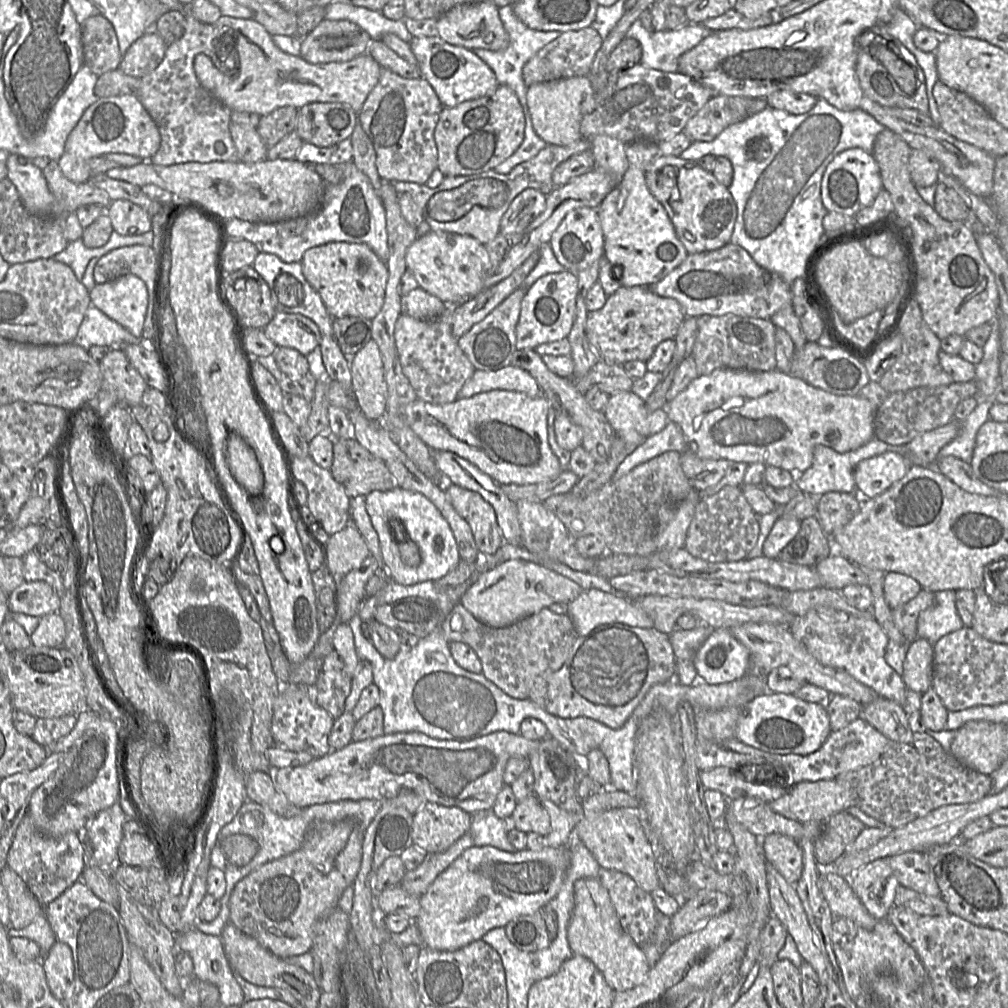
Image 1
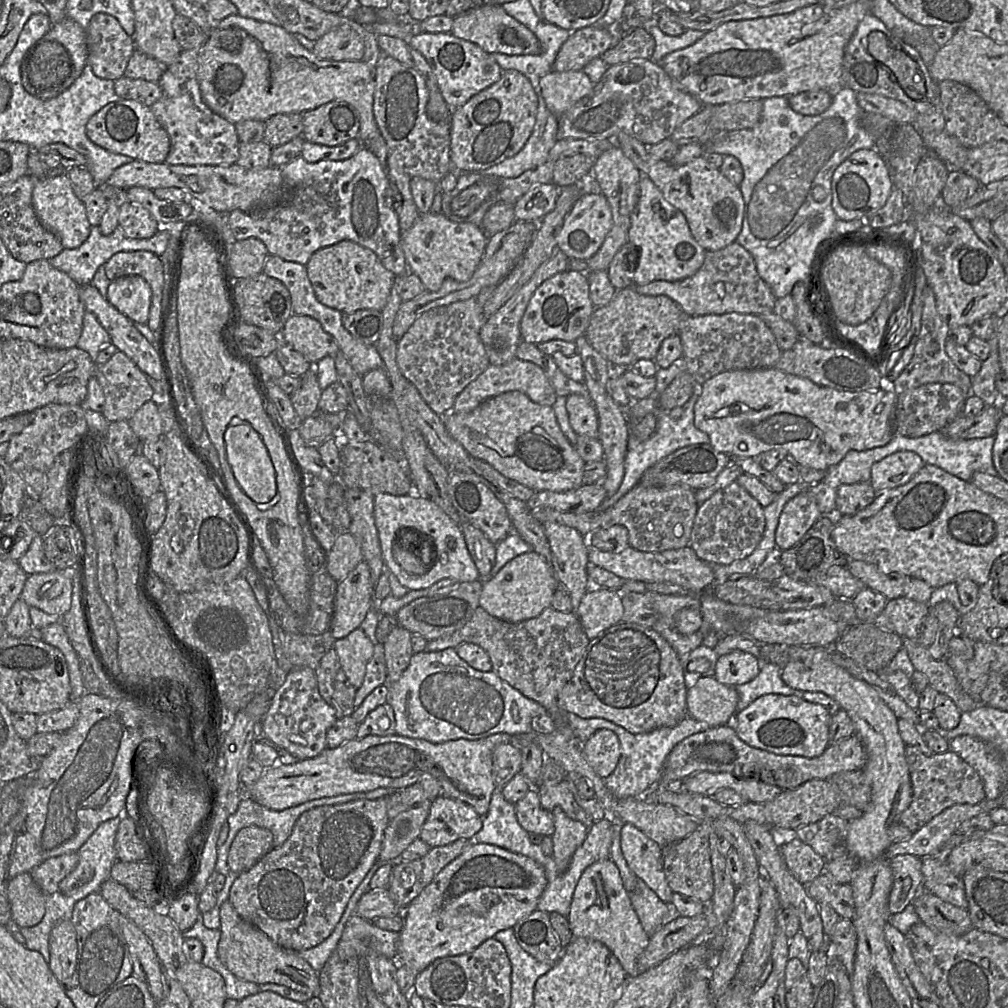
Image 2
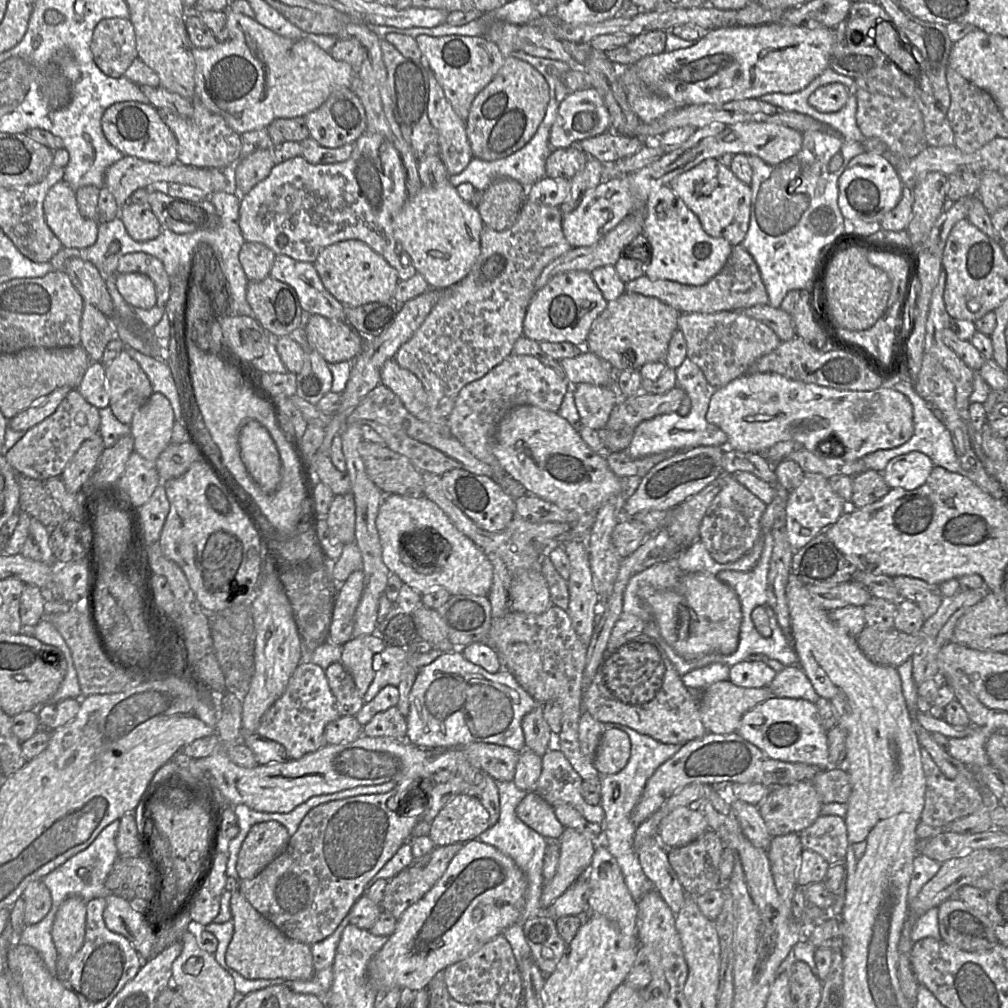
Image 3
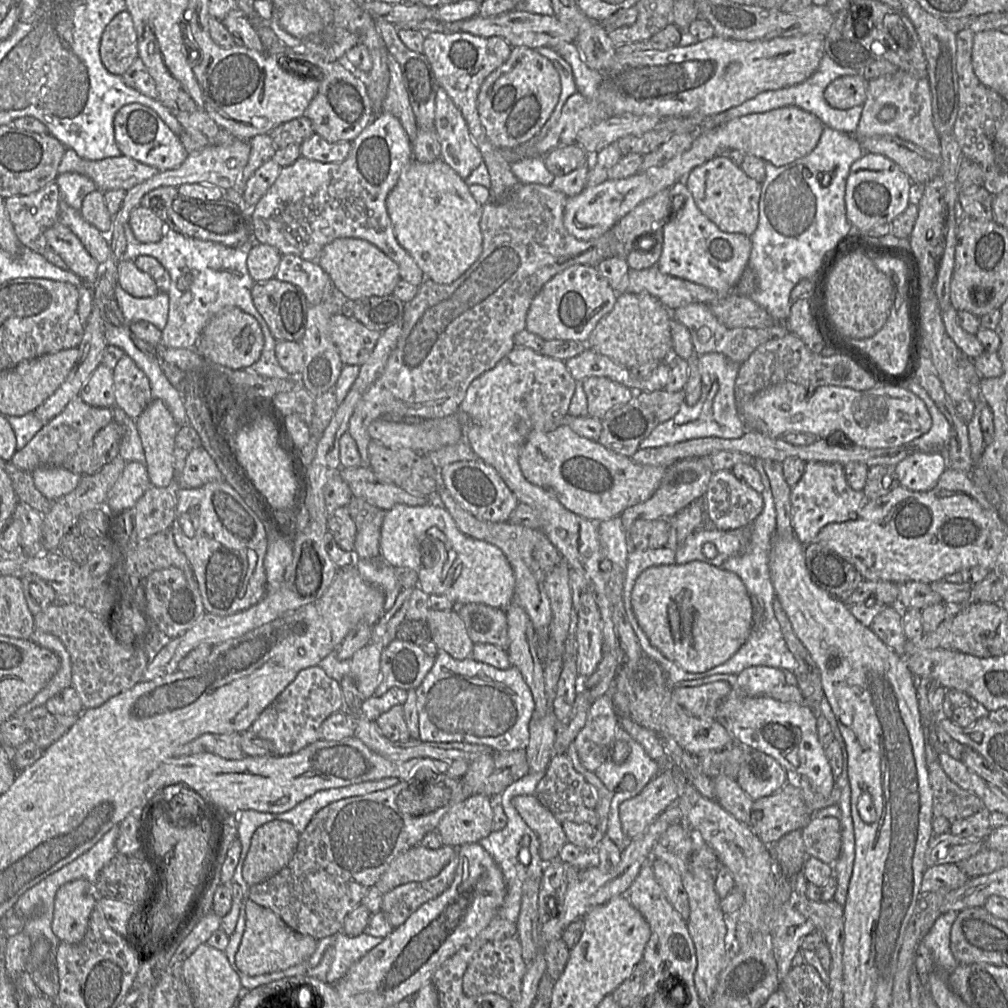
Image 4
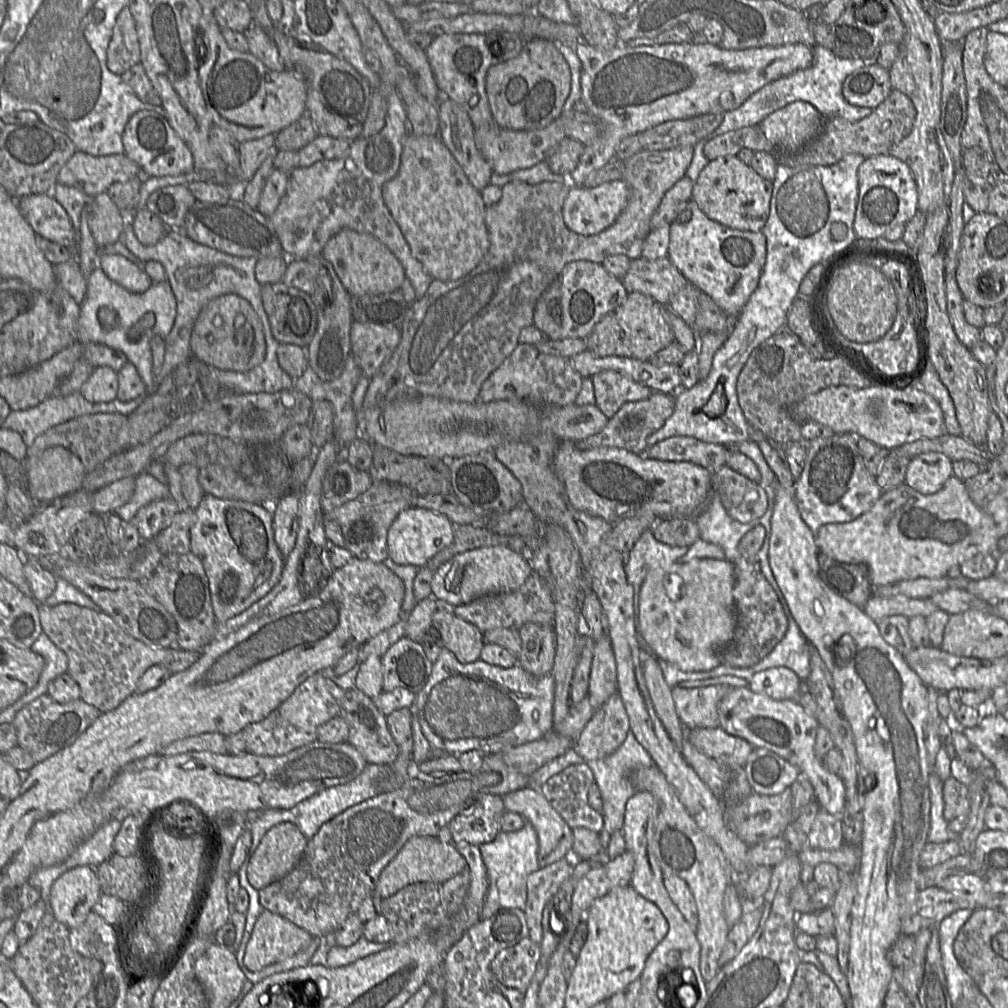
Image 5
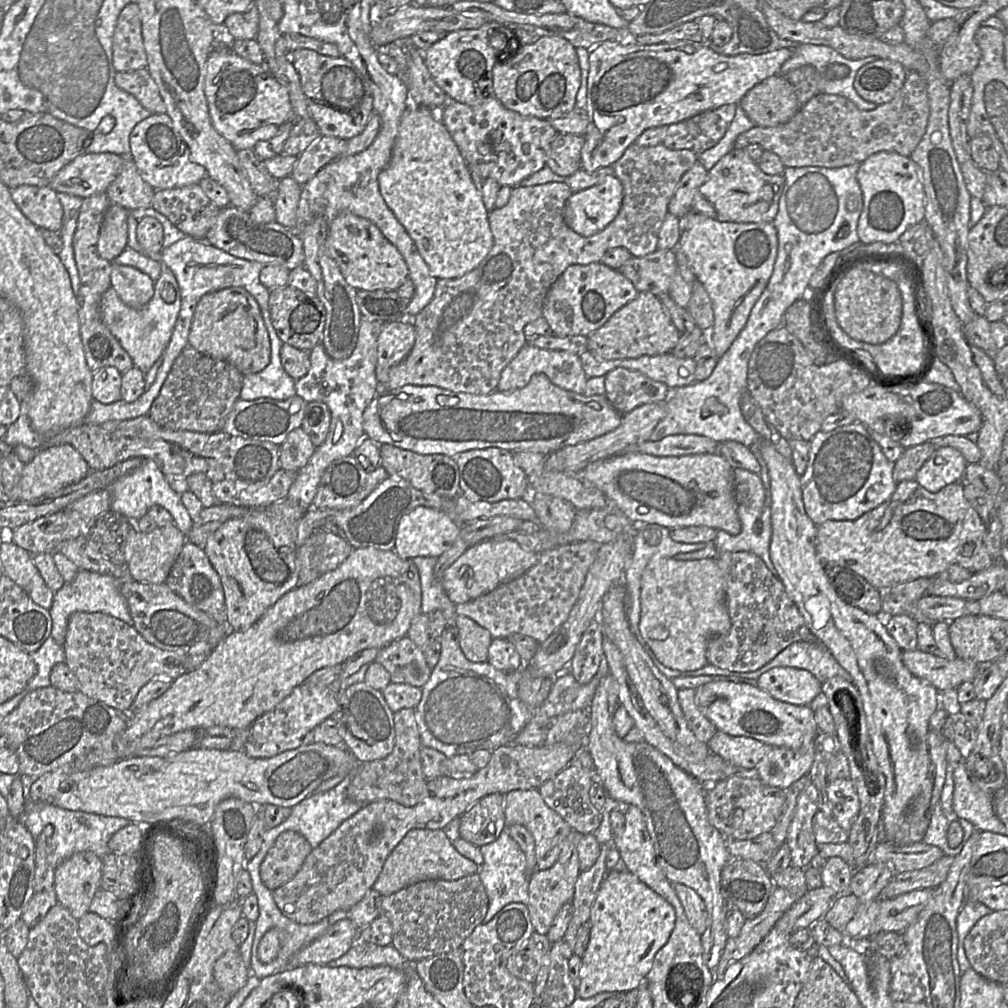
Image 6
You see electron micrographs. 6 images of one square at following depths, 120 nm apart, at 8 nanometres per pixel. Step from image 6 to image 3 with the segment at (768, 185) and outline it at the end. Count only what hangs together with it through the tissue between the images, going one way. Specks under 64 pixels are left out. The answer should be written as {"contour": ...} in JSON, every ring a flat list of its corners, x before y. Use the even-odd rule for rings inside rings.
{"contour":[[709,158,673,178,669,187,697,215,708,235,724,238,732,246,742,243,750,221,752,190,730,168]]}

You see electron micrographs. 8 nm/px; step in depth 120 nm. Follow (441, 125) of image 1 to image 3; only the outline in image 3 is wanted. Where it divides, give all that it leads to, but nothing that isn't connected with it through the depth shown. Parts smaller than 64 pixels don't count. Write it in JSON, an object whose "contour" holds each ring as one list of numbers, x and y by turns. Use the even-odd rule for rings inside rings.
{"contour":[[506,57,493,80,475,97,465,121,474,158,495,161,524,147,543,121,550,100,546,78,529,63]]}

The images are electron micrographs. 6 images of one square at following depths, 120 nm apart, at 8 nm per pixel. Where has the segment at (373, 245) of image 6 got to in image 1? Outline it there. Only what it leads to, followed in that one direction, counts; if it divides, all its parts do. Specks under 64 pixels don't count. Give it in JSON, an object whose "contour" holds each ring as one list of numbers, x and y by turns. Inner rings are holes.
{"contour":[[330,242,305,251,301,261,305,279,320,295,332,318,361,317,372,320,380,312,388,281,384,263,366,244]]}

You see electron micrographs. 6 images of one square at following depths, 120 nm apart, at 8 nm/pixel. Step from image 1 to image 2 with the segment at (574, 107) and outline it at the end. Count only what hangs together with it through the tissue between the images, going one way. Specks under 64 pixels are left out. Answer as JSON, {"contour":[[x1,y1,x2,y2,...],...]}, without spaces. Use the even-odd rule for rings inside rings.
{"contour":[[583,70,549,71,539,85,547,108,557,117,590,94,594,86]]}

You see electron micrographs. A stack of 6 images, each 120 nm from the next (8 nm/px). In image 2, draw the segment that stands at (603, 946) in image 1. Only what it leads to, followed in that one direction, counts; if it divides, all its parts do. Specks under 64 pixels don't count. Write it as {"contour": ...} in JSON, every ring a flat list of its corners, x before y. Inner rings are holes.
{"contour":[[610,857,584,870,575,887,567,918,575,938,590,938,603,943,619,960,628,976,638,975,638,959,651,937,644,931,620,872]]}

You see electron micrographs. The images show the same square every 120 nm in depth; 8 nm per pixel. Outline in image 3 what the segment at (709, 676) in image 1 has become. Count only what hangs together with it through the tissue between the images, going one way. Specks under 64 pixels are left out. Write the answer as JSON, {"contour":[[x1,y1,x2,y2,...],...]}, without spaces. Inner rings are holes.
{"contour":[[742,661,729,667,728,681,744,688,761,688,768,686,776,674,761,661]]}

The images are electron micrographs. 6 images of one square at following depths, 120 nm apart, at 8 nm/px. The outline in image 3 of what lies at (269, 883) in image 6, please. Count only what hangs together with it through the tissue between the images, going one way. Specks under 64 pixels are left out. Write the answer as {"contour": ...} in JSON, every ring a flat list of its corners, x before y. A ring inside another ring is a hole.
{"contour":[[277,821,252,825,237,855,236,870,239,878,254,878,286,848,289,839,287,829]]}

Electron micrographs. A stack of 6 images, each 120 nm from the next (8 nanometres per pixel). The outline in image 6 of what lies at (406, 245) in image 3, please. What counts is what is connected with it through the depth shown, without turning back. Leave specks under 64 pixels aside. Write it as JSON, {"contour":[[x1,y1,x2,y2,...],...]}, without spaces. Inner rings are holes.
{"contour":[[410,106,402,116,392,156,378,176,387,206,414,241,437,279,456,279,474,270,488,255,494,239,482,196,471,172,437,112]]}

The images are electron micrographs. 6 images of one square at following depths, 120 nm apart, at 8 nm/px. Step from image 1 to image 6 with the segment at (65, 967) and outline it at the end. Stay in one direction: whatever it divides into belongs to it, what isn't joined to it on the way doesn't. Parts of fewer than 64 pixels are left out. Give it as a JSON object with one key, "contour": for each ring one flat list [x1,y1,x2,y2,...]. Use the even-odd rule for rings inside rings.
{"contour":[[90,851,77,852,60,862,54,874,57,902,79,920,100,888,102,858]]}

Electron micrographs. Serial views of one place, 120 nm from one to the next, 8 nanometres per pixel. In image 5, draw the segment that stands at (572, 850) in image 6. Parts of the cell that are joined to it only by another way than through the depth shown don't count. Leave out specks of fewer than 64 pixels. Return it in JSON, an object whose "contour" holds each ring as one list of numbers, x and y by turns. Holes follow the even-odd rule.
{"contour":[[563,858,527,877,524,913,529,930,528,937,537,944,541,943,543,937,543,910,561,884,571,878,573,863,572,858]]}

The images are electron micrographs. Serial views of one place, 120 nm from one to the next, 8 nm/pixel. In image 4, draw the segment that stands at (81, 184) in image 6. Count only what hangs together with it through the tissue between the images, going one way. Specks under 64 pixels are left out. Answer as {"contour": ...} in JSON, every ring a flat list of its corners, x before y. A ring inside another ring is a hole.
{"contour":[[71,148,66,151,58,166,58,174,78,173,91,179,97,190,130,190,159,172,155,167,143,164,127,156,102,160,87,160,79,157]]}

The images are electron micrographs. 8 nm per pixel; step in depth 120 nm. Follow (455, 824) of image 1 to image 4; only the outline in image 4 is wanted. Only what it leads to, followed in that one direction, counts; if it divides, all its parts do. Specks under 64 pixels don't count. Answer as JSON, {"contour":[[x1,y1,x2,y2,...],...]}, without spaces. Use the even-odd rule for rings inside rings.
{"contour":[[473,795,457,803,441,818,436,832,442,845,459,848,478,843,493,831,492,798]]}

